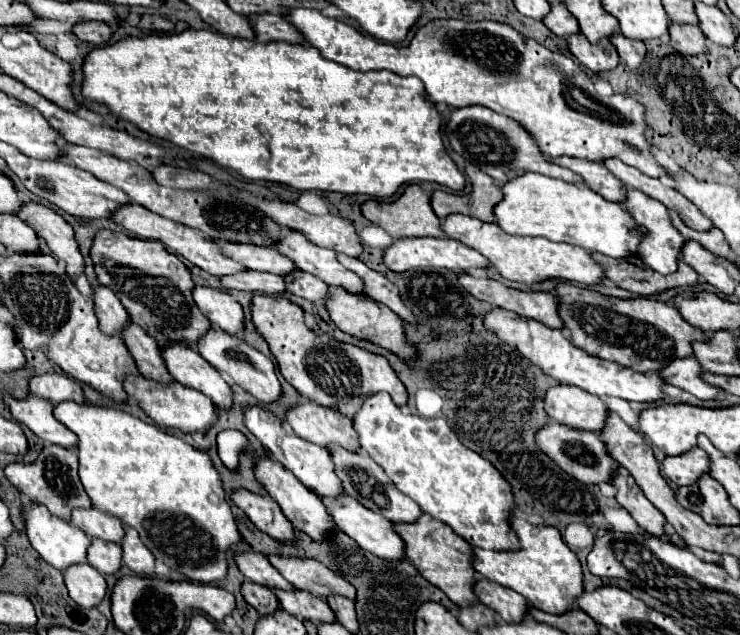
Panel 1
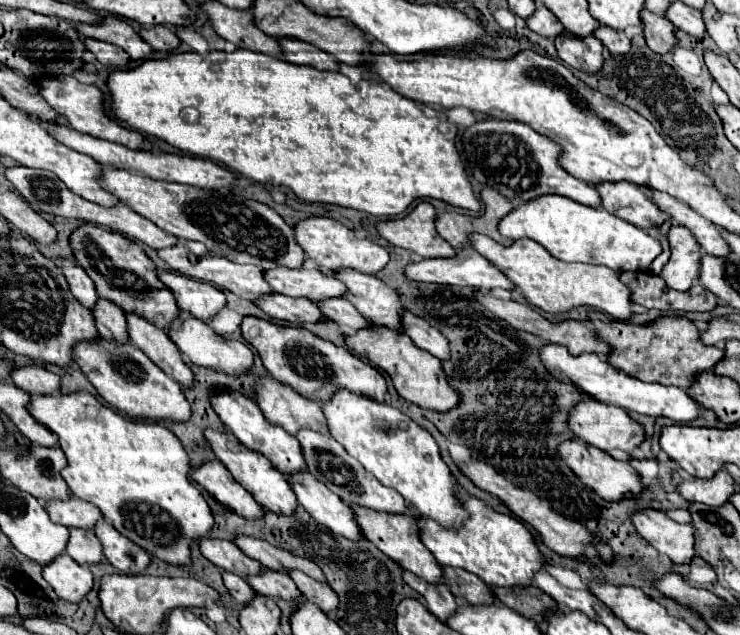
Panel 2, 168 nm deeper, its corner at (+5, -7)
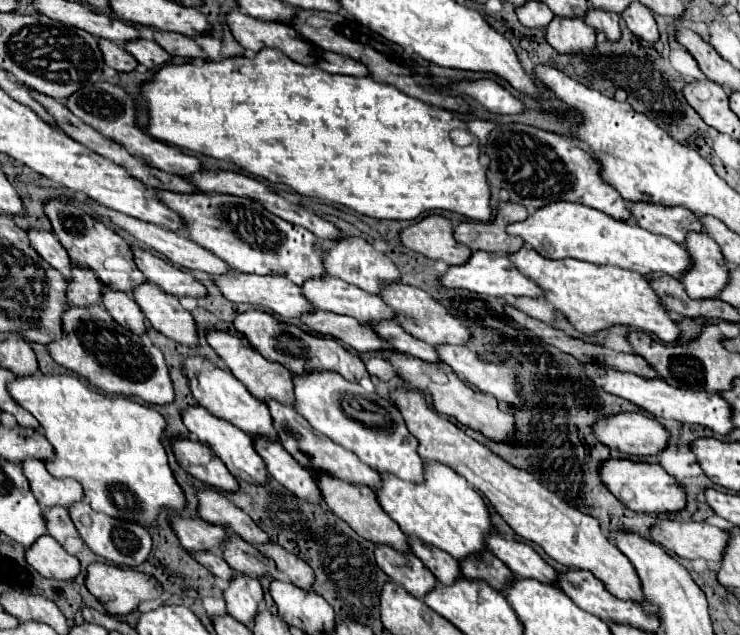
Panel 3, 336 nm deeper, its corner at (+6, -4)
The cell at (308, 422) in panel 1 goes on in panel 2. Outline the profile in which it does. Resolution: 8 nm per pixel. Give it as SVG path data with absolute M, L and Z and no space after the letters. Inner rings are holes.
M259 377L255 381L255 401L271 423L283 427L291 435L297 435L297 431L303 427L327 433L321 405L299 395L285 383Z

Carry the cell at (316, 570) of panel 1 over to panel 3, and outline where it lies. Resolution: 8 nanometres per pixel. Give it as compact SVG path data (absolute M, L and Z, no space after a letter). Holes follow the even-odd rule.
M200 490L198 500L200 500L200 516L206 522L218 524L218 526L238 534L244 542L248 542L252 546L270 542L270 536L266 532L262 532L262 528L258 528L248 514L244 514L240 508L236 508L220 492Z

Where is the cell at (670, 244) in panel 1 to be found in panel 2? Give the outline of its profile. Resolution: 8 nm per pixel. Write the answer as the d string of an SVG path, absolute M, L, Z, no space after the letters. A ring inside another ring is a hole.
M671 227L671 259L663 267L661 277L677 291L689 291L695 279L699 279L699 263L703 259L701 245L687 227Z

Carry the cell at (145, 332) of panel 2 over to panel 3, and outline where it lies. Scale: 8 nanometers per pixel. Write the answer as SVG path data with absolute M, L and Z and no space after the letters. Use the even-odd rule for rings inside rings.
M102 288L104 290L104 300L102 304L106 306L106 310L110 312L110 316L124 328L130 328L134 334L138 336L146 336L148 324L146 324L146 316L142 314L142 310L138 308L138 304L134 302L132 296L112 290L112 288Z

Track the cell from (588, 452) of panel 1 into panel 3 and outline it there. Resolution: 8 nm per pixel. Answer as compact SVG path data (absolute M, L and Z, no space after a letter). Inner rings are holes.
M604 460L598 468L602 484L634 512L678 512L684 508L686 498L680 484L660 466L634 460Z

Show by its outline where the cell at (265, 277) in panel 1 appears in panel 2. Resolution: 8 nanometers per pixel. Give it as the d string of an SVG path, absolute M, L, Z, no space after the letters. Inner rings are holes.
M281 293L267 295L265 299L259 301L259 307L271 317L291 321L291 323L325 323L325 321L329 321L313 301L291 299Z

